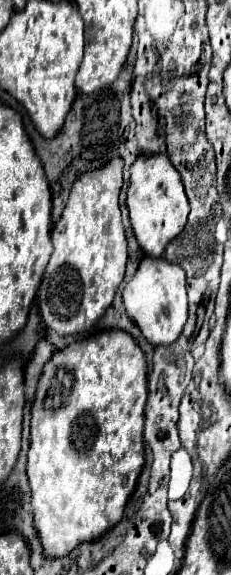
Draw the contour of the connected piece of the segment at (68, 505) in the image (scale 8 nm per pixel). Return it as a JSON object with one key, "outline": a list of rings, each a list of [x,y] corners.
{"outline":[[[108,329],[56,351],[44,365],[32,405],[26,473],[32,489],[34,525],[46,557],[64,557],[78,543],[94,541],[122,515],[144,463],[144,405],[148,397],[146,357],[132,335]]]}

